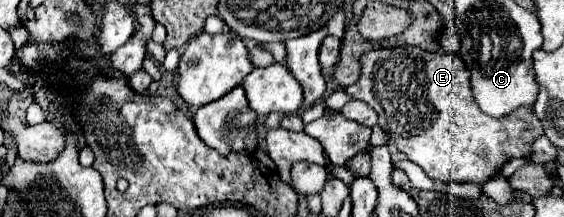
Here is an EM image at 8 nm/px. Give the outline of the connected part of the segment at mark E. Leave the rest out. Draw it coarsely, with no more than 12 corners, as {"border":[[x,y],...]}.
{"border":[[371,50],[357,84],[399,152],[483,184],[543,134],[481,112],[445,50]]}

